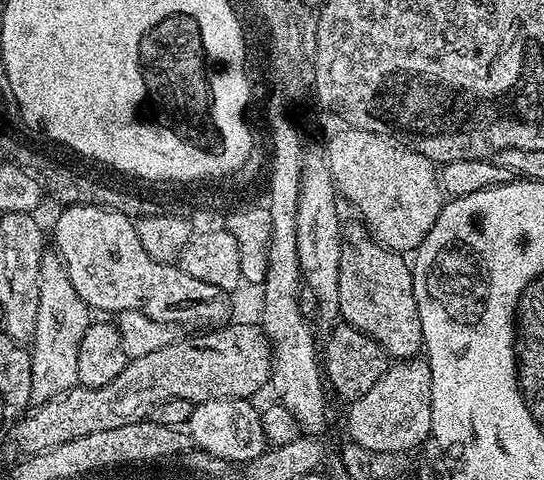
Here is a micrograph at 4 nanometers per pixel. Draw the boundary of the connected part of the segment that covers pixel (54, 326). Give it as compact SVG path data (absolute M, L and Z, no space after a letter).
M55 251L42 255L40 268L40 301L36 330L30 339L30 365L32 366L31 401L35 405L48 402L78 384L77 359L80 340L90 328L92 312L77 294L68 278L66 267Z

